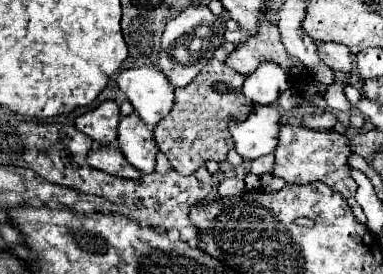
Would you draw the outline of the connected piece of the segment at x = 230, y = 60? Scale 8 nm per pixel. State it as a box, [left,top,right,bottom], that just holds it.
[227,19,303,75]

